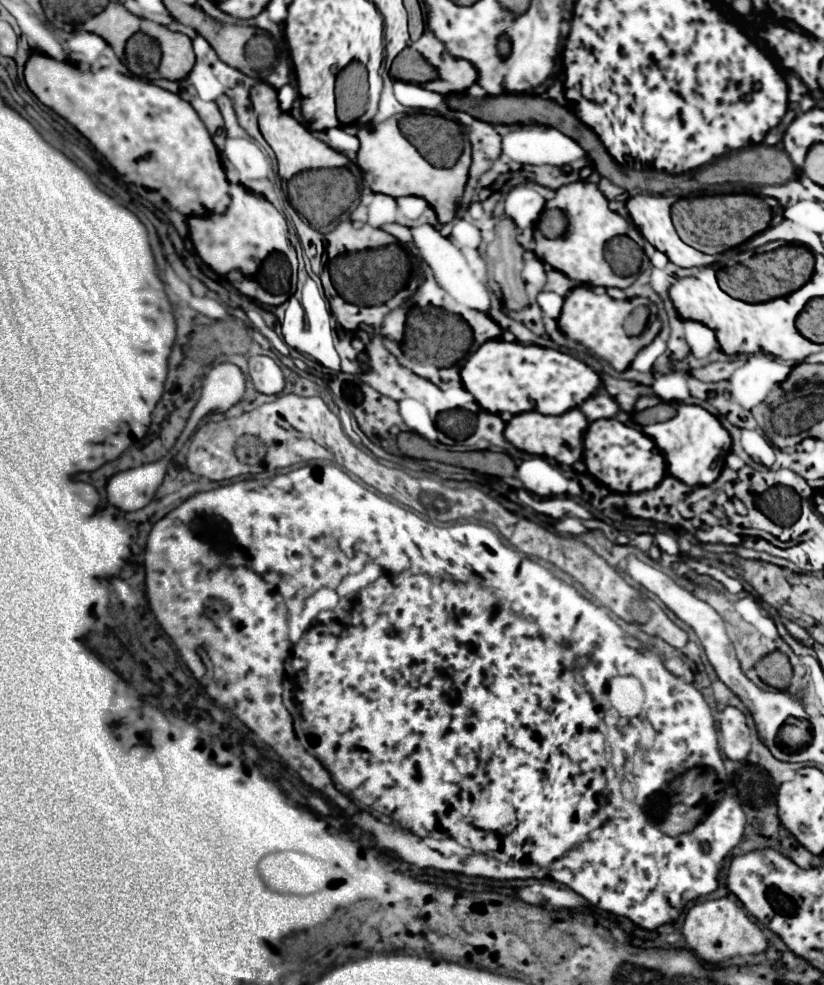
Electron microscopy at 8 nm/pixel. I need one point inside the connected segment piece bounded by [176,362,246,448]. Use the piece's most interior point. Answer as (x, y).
(224, 386)

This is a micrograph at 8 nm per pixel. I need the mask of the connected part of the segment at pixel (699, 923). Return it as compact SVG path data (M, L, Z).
M728 898L718 900L706 900L700 904L694 904L692 910L688 910L684 918L682 934L688 942L688 946L706 962L718 964L726 958L740 956L740 954L758 954L766 950L766 938L762 930L748 918L744 908L740 908L736 902Z

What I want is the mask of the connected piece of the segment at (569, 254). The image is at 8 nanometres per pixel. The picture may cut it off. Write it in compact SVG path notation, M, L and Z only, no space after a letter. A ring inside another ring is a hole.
M572 182L566 186L560 186L556 190L556 196L546 202L546 208L560 208L566 212L570 220L570 228L566 236L560 236L556 240L544 238L539 230L534 232L534 254L550 264L554 270L562 272L570 280L592 284L592 286L602 286L602 288L628 288L632 280L624 280L622 276L616 276L608 262L604 260L604 244L614 238L614 236L632 236L636 242L646 242L640 232L634 228L632 222L622 218L620 214L612 212L608 208L608 200L604 194L598 190L596 184L592 182Z

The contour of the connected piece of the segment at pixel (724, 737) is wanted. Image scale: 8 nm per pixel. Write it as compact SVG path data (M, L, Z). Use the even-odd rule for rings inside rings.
M728 706L720 714L720 748L730 760L744 760L750 752L750 730L738 708Z

